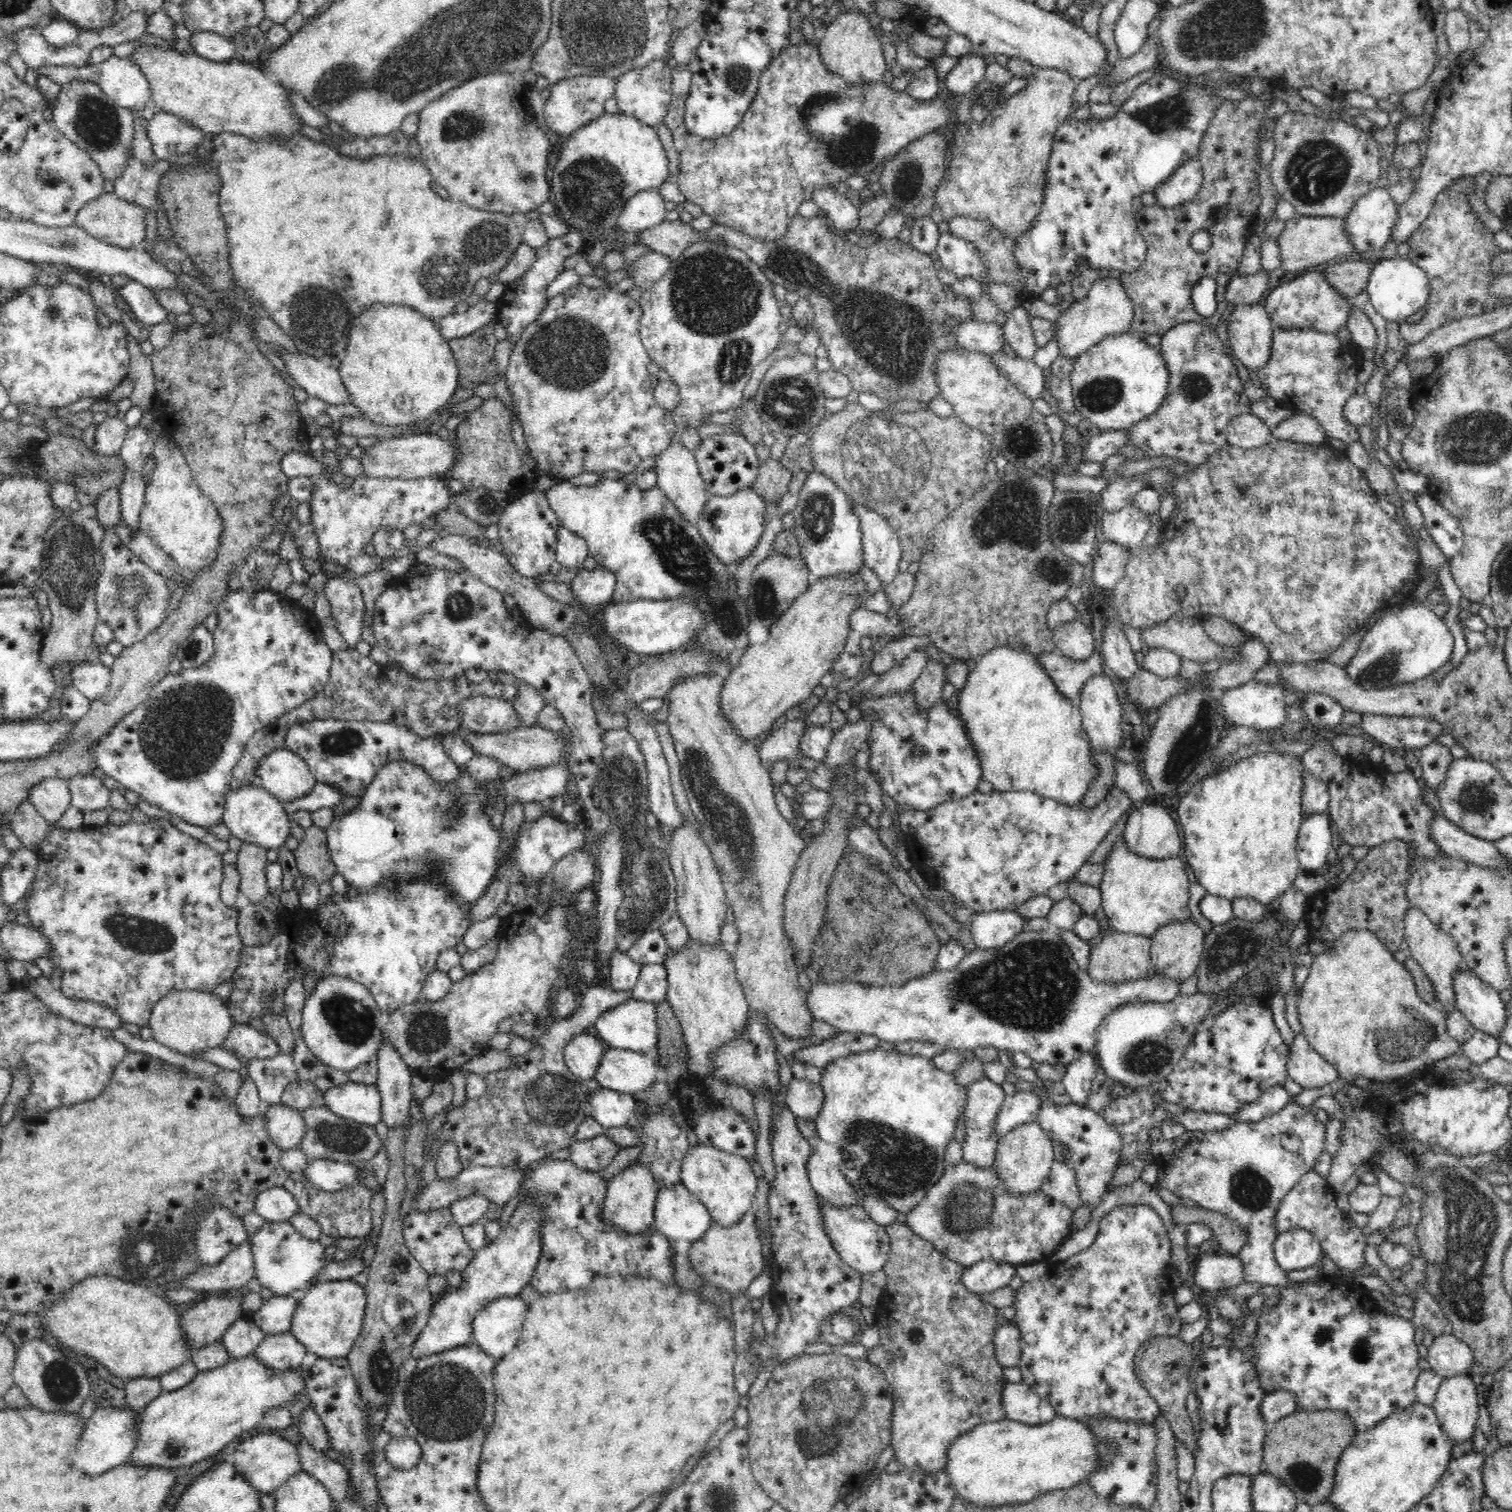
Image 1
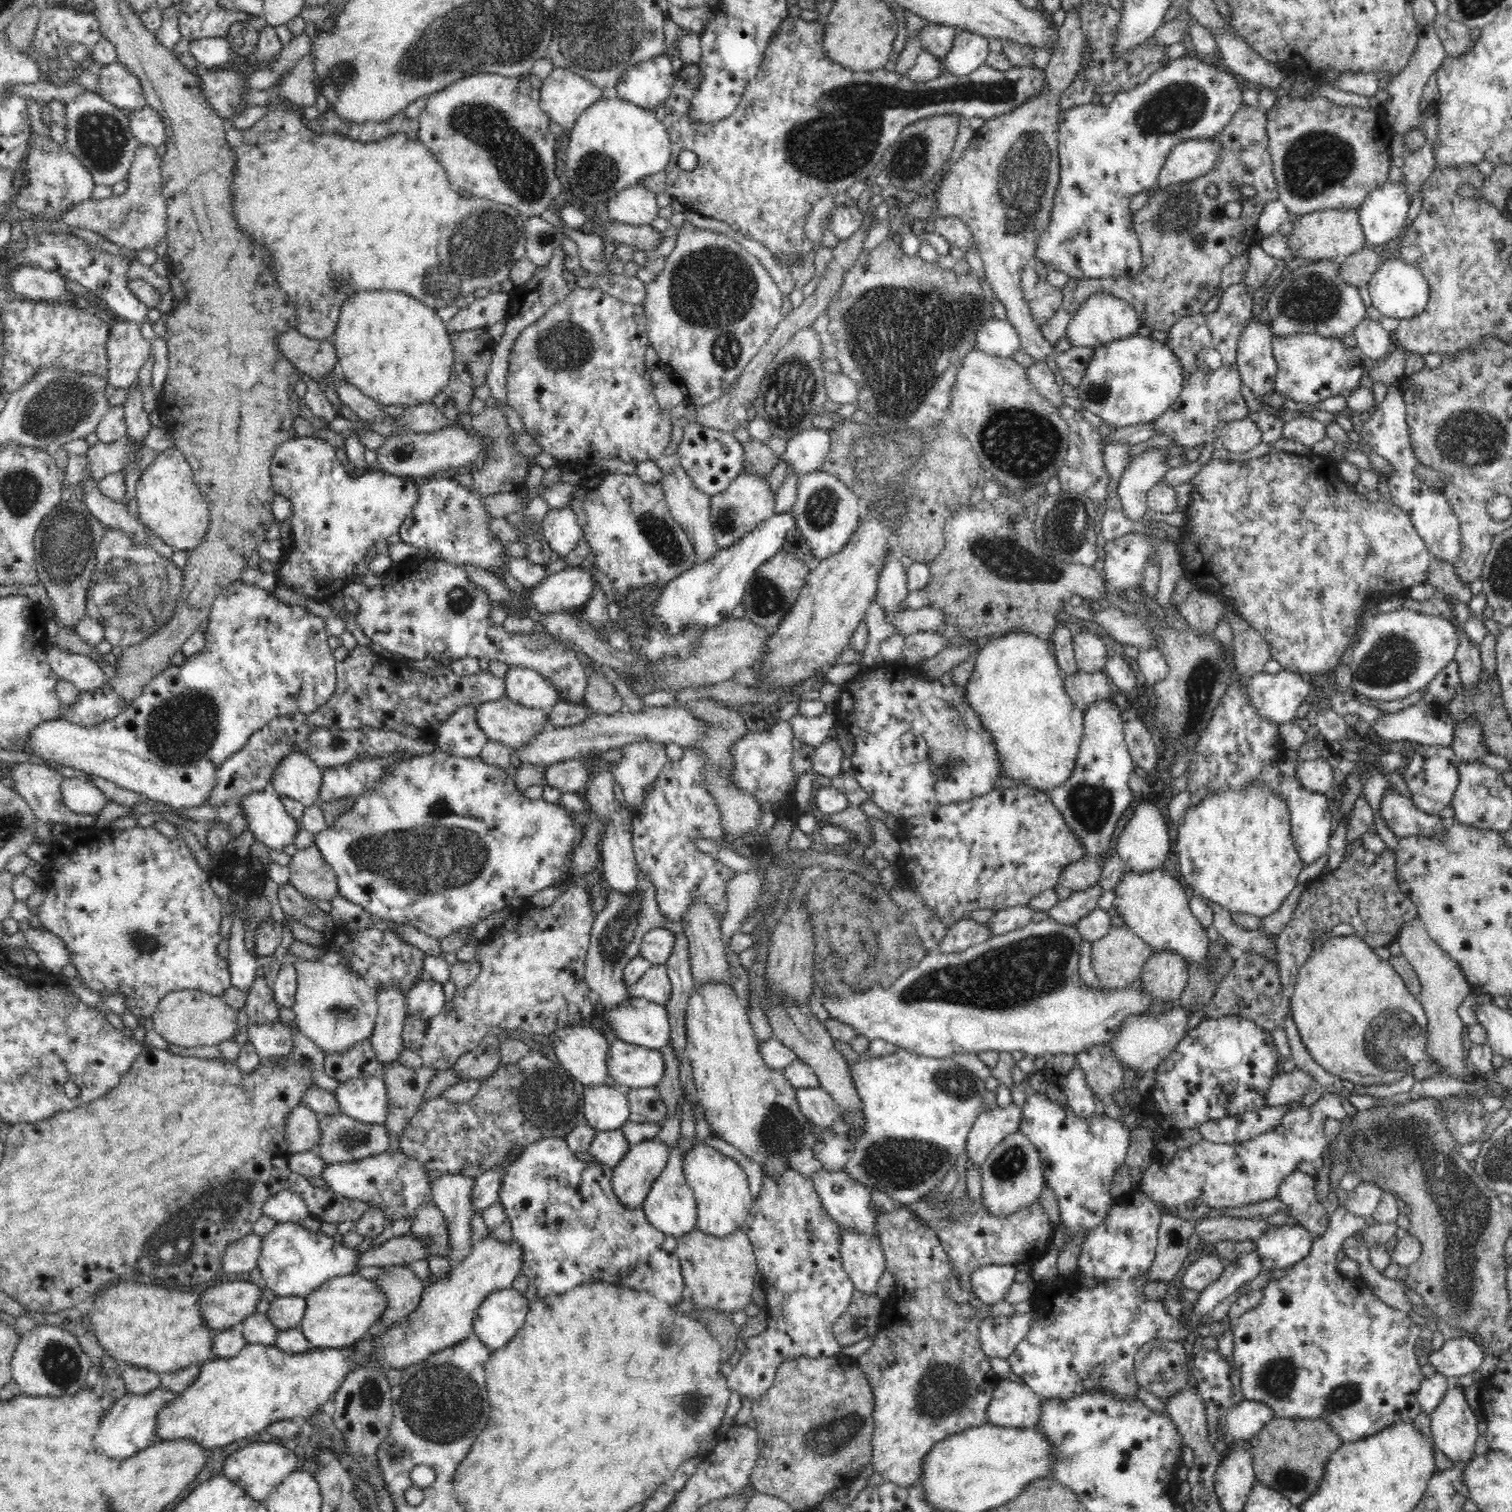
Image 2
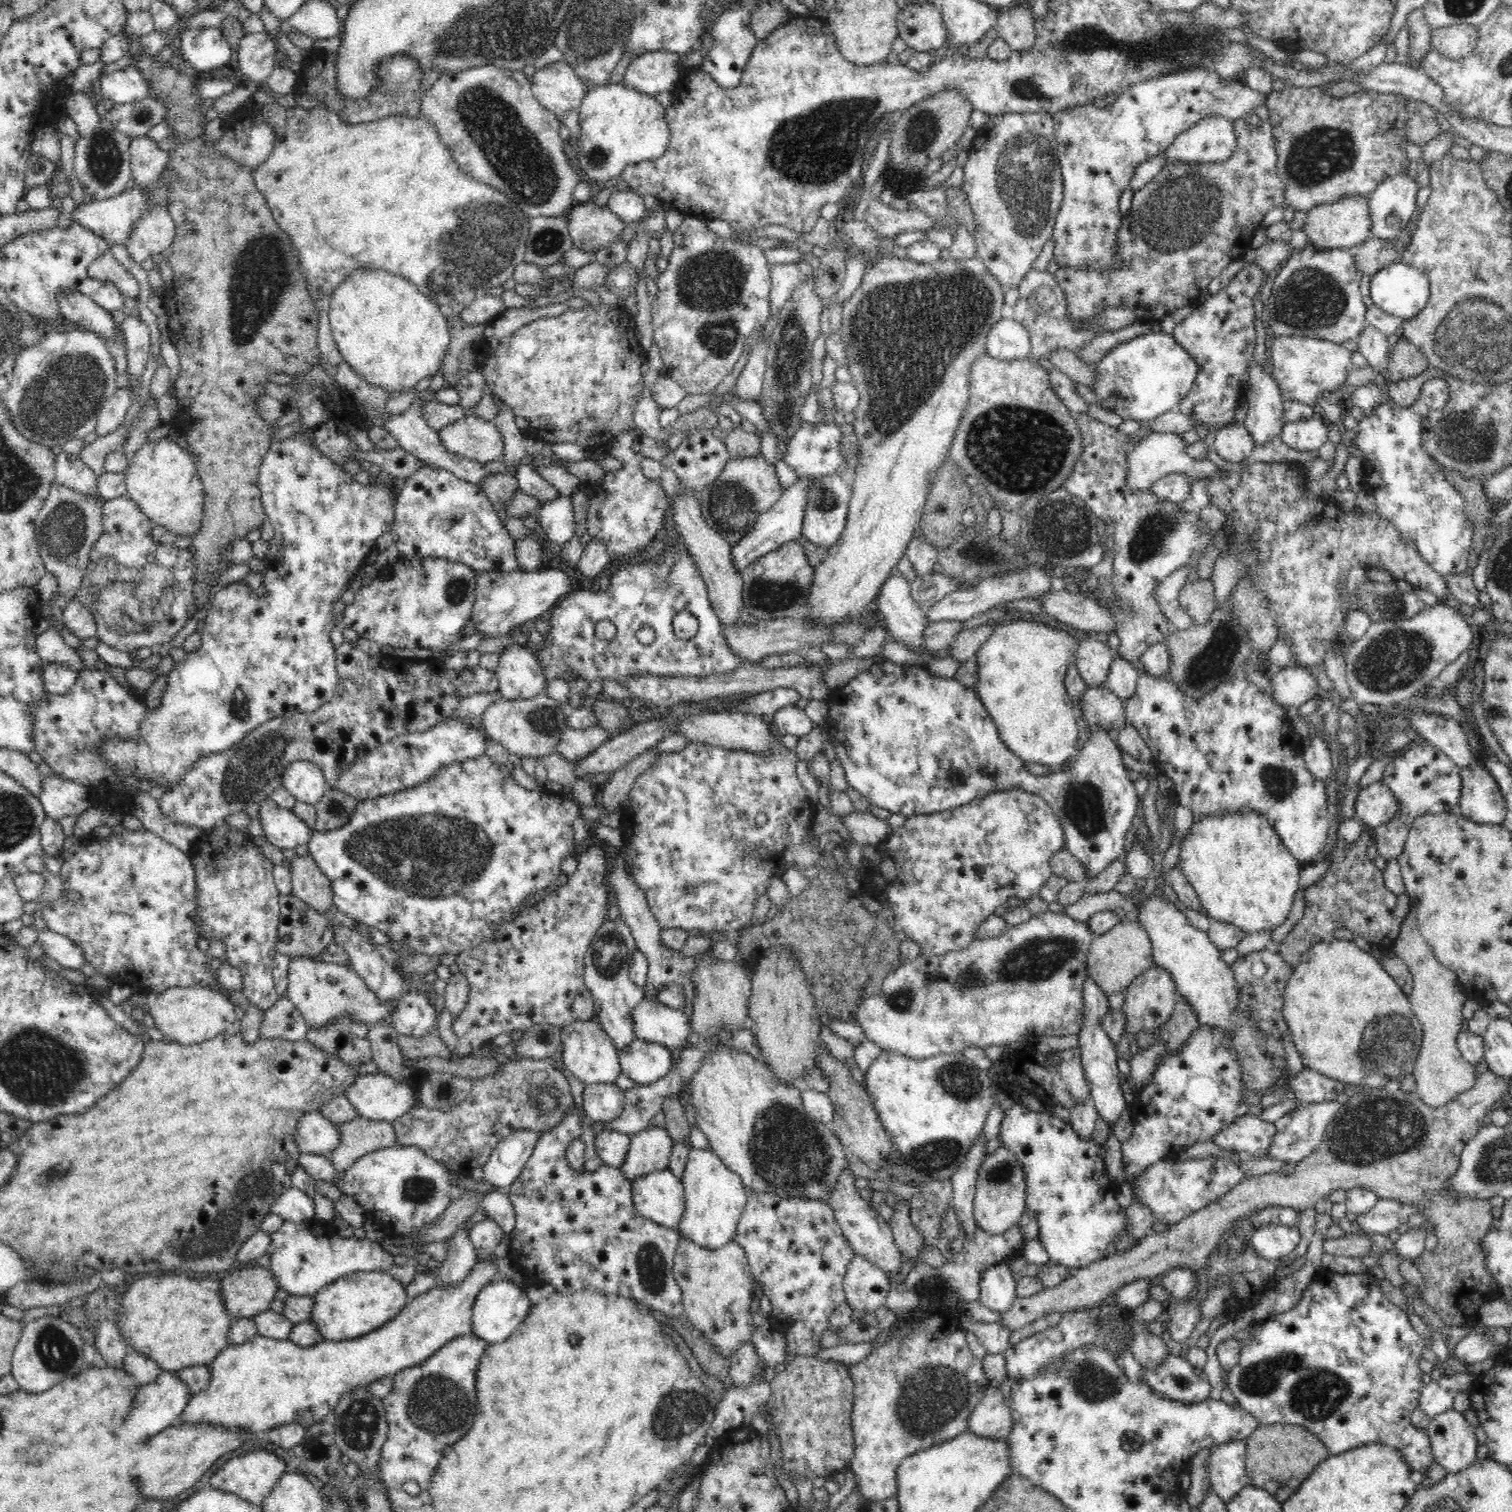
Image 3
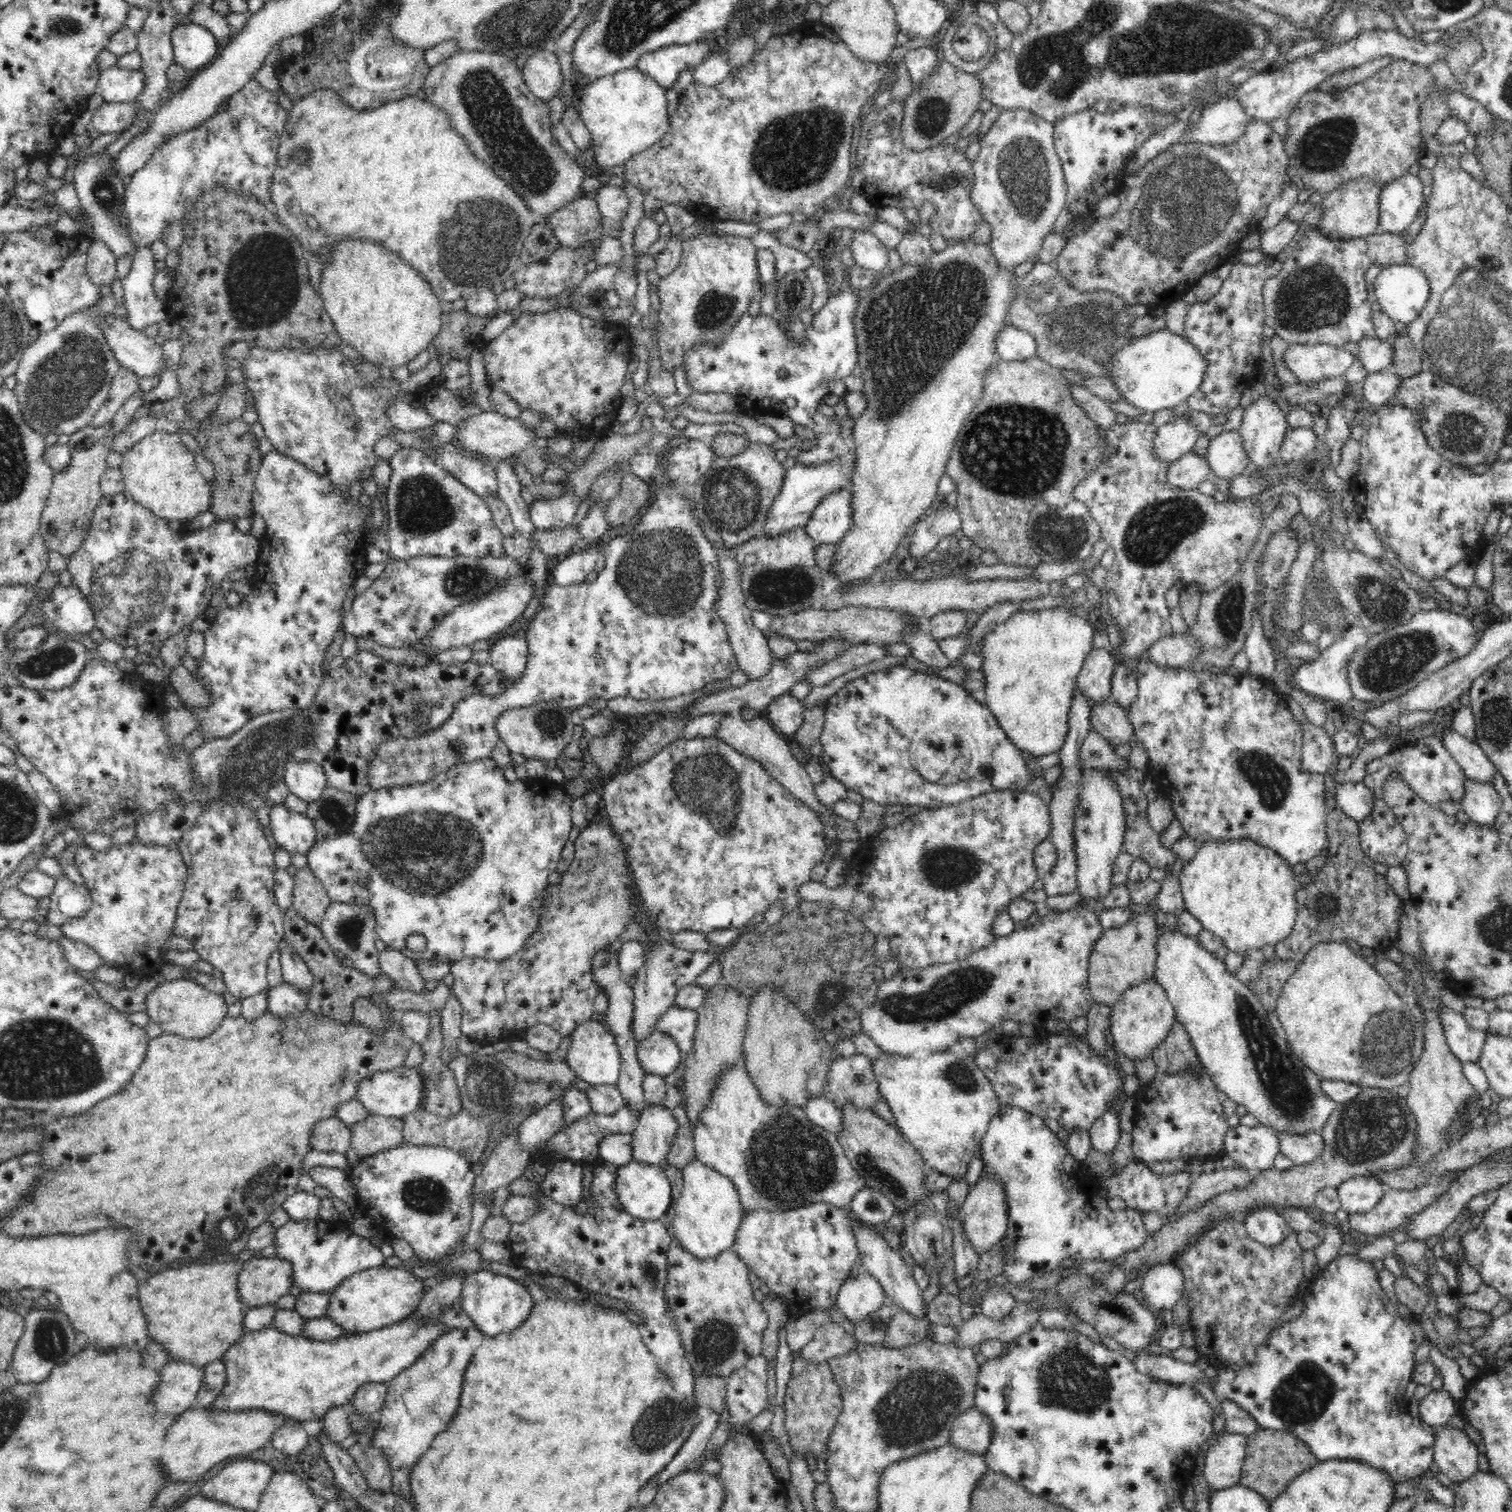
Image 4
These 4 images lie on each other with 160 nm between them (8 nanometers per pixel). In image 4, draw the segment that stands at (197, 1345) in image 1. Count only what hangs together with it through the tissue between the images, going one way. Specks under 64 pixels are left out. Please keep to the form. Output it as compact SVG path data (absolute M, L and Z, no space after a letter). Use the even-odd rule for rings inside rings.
M254 1256L240 1270L239 1296L243 1308L275 1304L293 1285L292 1263L275 1257Z

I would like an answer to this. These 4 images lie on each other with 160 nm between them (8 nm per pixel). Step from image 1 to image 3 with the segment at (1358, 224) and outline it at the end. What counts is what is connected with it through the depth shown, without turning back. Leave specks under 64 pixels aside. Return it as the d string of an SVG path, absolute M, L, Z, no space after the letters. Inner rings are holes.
M1403 173L1383 180L1368 200L1372 237L1397 239L1413 220L1418 191L1416 179Z

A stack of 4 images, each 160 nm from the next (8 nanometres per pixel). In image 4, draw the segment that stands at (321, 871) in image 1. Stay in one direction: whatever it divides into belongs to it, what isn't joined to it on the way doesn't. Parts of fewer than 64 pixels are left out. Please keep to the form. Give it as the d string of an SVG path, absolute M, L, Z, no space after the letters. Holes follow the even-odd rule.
M309 866L297 869L294 882L293 908L310 924L319 925L332 901L324 885Z

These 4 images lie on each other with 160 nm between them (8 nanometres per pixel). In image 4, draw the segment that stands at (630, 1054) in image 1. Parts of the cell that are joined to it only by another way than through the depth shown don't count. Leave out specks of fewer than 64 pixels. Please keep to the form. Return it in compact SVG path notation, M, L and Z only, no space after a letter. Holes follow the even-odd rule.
M658 1029L652 1031L648 1038L640 1040L636 1054L644 1074L658 1074L662 1078L675 1073L684 1058L676 1040Z

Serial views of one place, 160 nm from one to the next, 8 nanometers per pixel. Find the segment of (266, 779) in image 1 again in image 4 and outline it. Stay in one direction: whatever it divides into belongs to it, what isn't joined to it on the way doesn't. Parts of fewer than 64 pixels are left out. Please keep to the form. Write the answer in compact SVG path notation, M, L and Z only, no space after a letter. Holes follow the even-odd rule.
M290 761L282 778L289 792L306 803L315 802L327 787L324 767L314 761Z

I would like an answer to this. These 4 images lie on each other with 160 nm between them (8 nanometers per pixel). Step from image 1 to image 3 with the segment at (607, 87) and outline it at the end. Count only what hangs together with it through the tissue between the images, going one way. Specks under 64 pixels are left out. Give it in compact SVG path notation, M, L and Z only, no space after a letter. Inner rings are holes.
M557 61L537 70L531 78L534 96L558 117L558 120L568 126L571 135L569 139L580 138L579 108L584 96L589 91L588 85L575 73L575 70L565 61Z

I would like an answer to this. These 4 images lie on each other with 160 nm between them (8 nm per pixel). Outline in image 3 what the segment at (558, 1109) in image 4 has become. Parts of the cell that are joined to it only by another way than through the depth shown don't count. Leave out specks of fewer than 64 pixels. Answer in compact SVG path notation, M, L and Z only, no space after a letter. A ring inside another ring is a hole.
M519 1130L505 1136L483 1167L483 1181L498 1187L498 1191L508 1192L534 1153L541 1135L538 1131Z

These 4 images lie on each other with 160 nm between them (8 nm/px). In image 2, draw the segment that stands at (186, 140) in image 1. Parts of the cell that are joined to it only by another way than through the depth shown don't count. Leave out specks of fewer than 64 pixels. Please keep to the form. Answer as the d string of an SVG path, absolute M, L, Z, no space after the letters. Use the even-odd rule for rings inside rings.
M147 104L142 108L134 109L129 118L129 125L132 134L142 145L154 147L165 144L165 124L162 117Z

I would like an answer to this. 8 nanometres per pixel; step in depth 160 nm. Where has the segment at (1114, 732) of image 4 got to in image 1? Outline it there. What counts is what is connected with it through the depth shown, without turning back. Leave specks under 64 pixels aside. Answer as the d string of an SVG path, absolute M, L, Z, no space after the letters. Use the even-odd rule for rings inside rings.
M1062 652L1038 656L1044 671L1052 678L1061 694L1074 705L1079 705L1083 687L1102 673L1103 656L1094 652L1088 660L1072 660Z

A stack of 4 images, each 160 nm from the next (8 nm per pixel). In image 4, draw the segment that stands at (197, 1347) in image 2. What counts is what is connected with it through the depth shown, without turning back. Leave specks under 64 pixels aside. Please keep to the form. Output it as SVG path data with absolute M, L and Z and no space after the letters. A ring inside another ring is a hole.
M235 1258L212 1260L211 1263L188 1263L168 1266L162 1272L150 1275L141 1283L140 1307L148 1321L150 1337L160 1343L171 1359L188 1361L196 1366L205 1367L221 1360L232 1344L241 1340L244 1332L244 1316L248 1308L243 1308L239 1296L240 1270L243 1263Z

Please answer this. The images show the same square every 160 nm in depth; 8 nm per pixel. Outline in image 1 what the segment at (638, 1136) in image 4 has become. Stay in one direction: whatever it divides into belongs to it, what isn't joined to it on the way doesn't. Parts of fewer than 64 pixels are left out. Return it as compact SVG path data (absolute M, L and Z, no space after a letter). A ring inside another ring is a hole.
M639 1162L630 1164L620 1174L616 1174L610 1184L607 1184L607 1194L604 1198L603 1216L615 1228L630 1234L647 1233L656 1229L654 1225L654 1210L659 1189L653 1173Z

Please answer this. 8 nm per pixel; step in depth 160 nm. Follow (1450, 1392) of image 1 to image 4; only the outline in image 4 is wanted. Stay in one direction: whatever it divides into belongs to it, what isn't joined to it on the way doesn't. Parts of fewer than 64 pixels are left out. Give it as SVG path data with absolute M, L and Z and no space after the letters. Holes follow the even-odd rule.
M1448 1424L1435 1428L1433 1460L1439 1471L1457 1484L1478 1472L1478 1449L1466 1431L1448 1428Z

